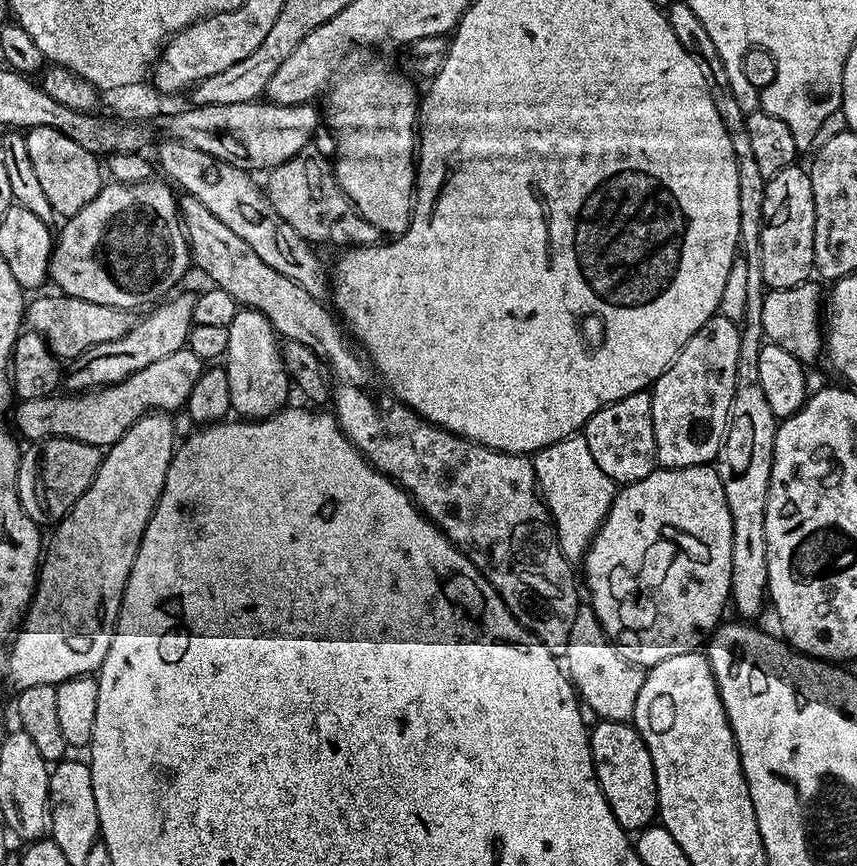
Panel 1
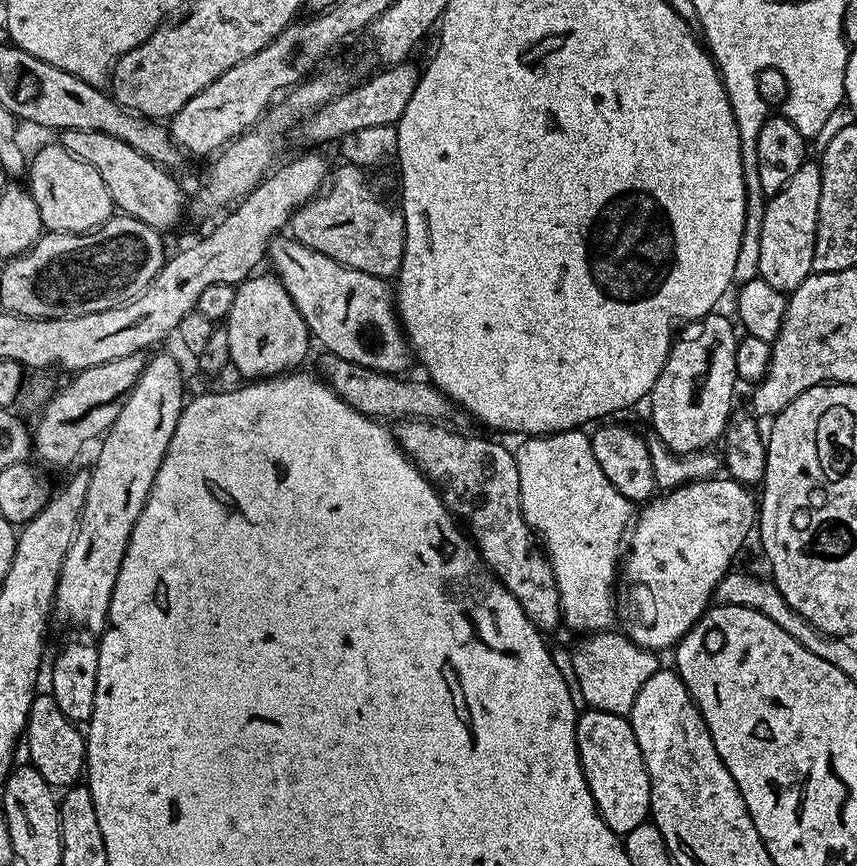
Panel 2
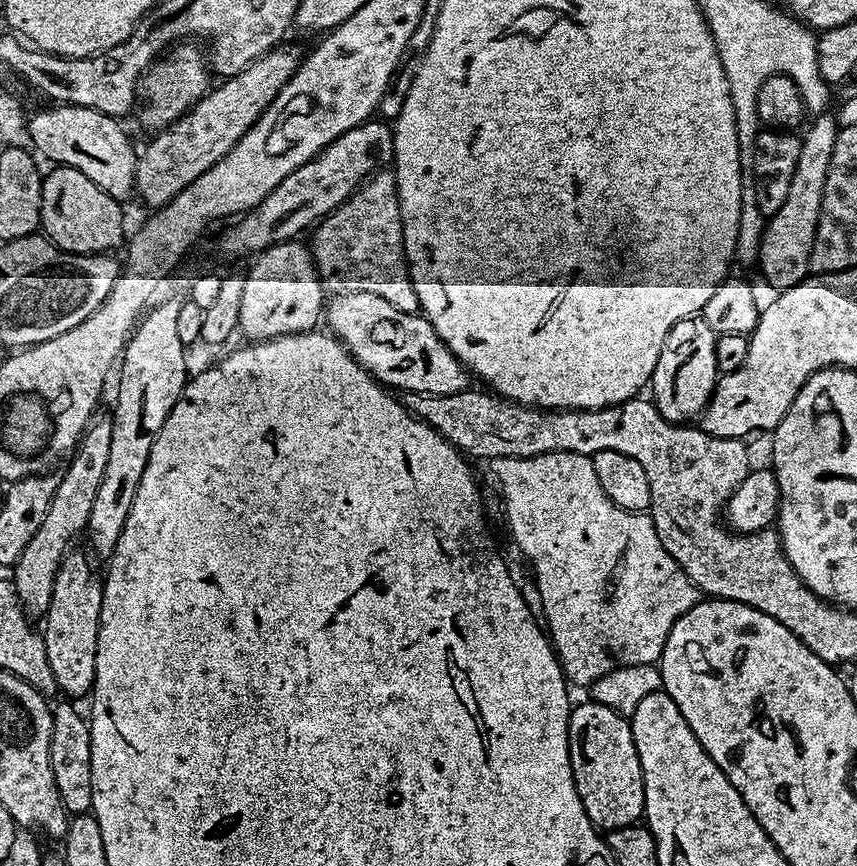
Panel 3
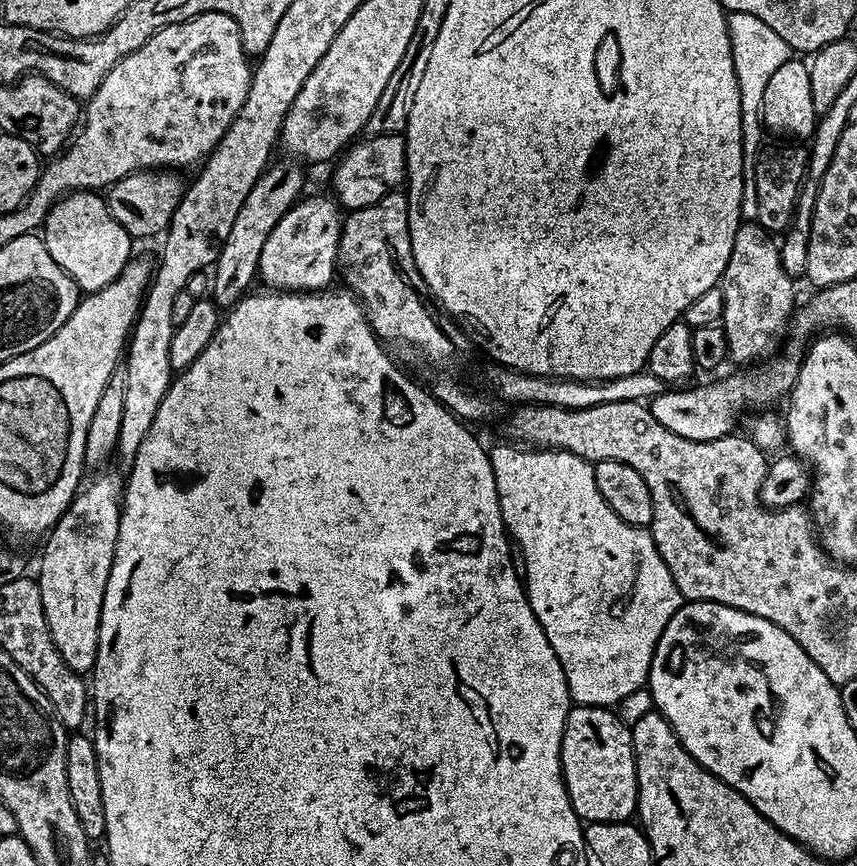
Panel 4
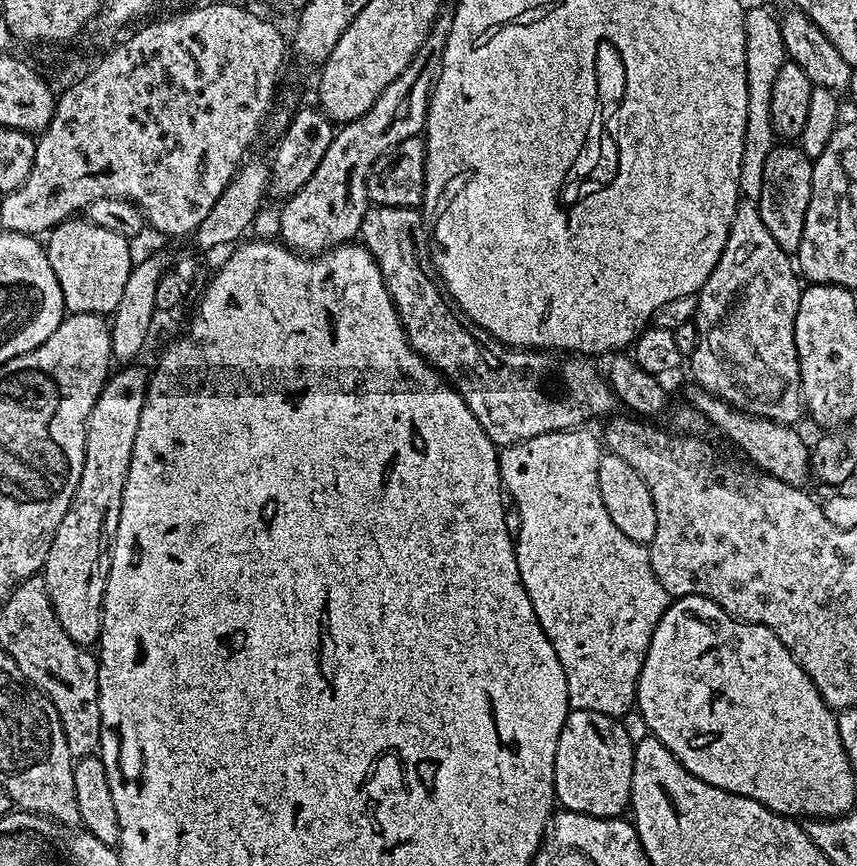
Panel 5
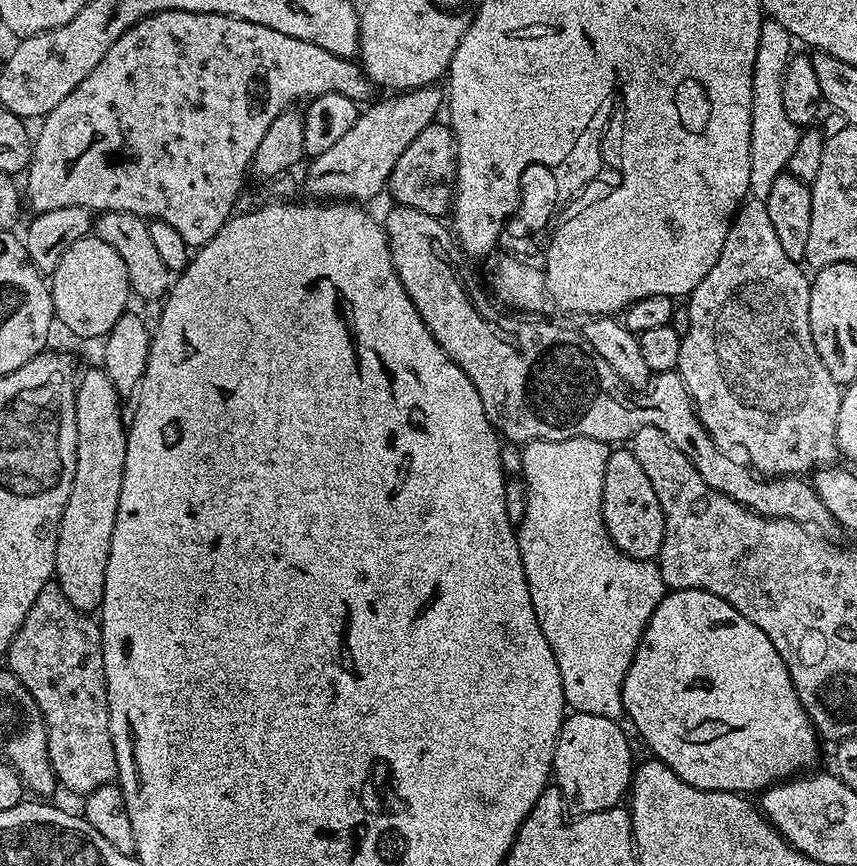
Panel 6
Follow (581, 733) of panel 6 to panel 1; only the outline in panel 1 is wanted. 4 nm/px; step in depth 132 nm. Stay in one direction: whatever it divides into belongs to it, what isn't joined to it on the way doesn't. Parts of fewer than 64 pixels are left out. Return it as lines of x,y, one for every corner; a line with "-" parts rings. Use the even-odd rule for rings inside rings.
600,720
596,725
593,723
588,741
598,786
614,818
618,818
618,822
632,834
647,828
657,819
658,801
654,762
650,758
650,750
646,750
646,742
642,742
631,723
613,720

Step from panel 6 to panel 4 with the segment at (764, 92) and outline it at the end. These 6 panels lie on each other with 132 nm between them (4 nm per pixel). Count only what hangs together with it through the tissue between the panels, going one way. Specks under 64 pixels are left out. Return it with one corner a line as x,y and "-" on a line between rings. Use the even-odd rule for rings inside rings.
727,13
728,33
730,34
730,50
734,54
734,74
738,78
738,90
740,91
740,105
742,106
742,134
744,135
744,185
742,186
741,217
745,221
755,221
758,214
758,193
754,183
754,166
758,166
758,154
762,147
762,141
756,137
756,131
762,128
760,103
766,87
767,79
774,70
782,66
790,59
788,43
762,18
754,18
754,14

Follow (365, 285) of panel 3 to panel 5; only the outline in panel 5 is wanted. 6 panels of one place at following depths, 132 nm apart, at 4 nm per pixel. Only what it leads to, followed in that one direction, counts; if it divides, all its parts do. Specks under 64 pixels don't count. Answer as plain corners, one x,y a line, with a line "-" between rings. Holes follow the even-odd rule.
372,206
369,207
368,213
364,215
364,221
360,227
359,239
362,241
368,253
375,258
378,270
382,274
382,278
386,282
386,290
390,294
390,298
396,307
396,313
400,315
400,321
404,327
404,334
408,338
408,345
421,356
427,364
432,365
441,376
445,377
449,384
456,389
456,393
466,402
466,406
470,406
470,414
474,414
474,418
478,418
478,426
482,426
482,430
486,430
486,434
491,438
492,443
497,446
507,446
509,444
517,444
523,440
530,438
538,438
538,434
550,434
551,432
567,432
569,430
579,429
587,420
592,420
595,416
607,417
613,411
612,407
617,407
618,401
612,394
612,388
608,384
607,379
595,368
593,361
587,356
569,354
567,352
558,352
555,350
517,350
503,344
501,340
496,340
486,330
482,330
482,326
478,326
467,316
463,310
457,306
456,301
444,287
444,281
440,278
434,263
434,252
430,247
430,232
426,227
426,220
417,209
399,208
398,206

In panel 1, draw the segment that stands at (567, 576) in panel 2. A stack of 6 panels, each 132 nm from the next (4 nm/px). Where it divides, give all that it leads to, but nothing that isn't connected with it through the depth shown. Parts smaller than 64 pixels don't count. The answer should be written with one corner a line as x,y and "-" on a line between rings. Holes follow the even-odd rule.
580,434
546,446
531,457
531,462
537,489
552,515
552,525
556,528
562,554
570,562
579,561
606,518
618,485
599,468
598,462
594,462
594,454
590,454
590,446
586,446

